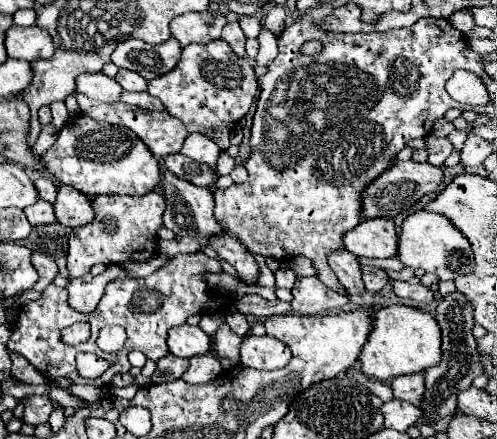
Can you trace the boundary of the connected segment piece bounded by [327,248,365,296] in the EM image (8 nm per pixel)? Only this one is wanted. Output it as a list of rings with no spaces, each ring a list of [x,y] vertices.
[[[345,248],[335,250],[327,256],[327,264],[333,268],[339,282],[345,286],[345,290],[351,296],[361,294],[365,290],[363,284],[361,284],[361,266],[351,252],[347,252]]]

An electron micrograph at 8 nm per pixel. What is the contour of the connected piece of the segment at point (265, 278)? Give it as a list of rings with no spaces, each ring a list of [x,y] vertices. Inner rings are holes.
[[[249,252],[259,264],[260,275],[259,285],[264,287],[275,287],[275,277],[273,272],[267,267],[265,258],[261,255]]]

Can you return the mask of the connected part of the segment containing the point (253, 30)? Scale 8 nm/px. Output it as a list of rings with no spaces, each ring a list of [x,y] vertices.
[[[243,16],[239,20],[243,32],[247,38],[257,38],[259,36],[259,30],[261,30],[261,22],[255,18],[255,16]]]

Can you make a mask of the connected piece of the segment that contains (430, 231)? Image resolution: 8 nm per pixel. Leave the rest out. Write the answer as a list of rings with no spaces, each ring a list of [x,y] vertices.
[[[419,210],[417,214],[411,214],[403,220],[397,244],[397,258],[403,262],[403,266],[437,274],[439,280],[455,280],[475,268],[469,240],[457,228],[453,228],[453,224],[447,224],[443,216],[425,210]]]

